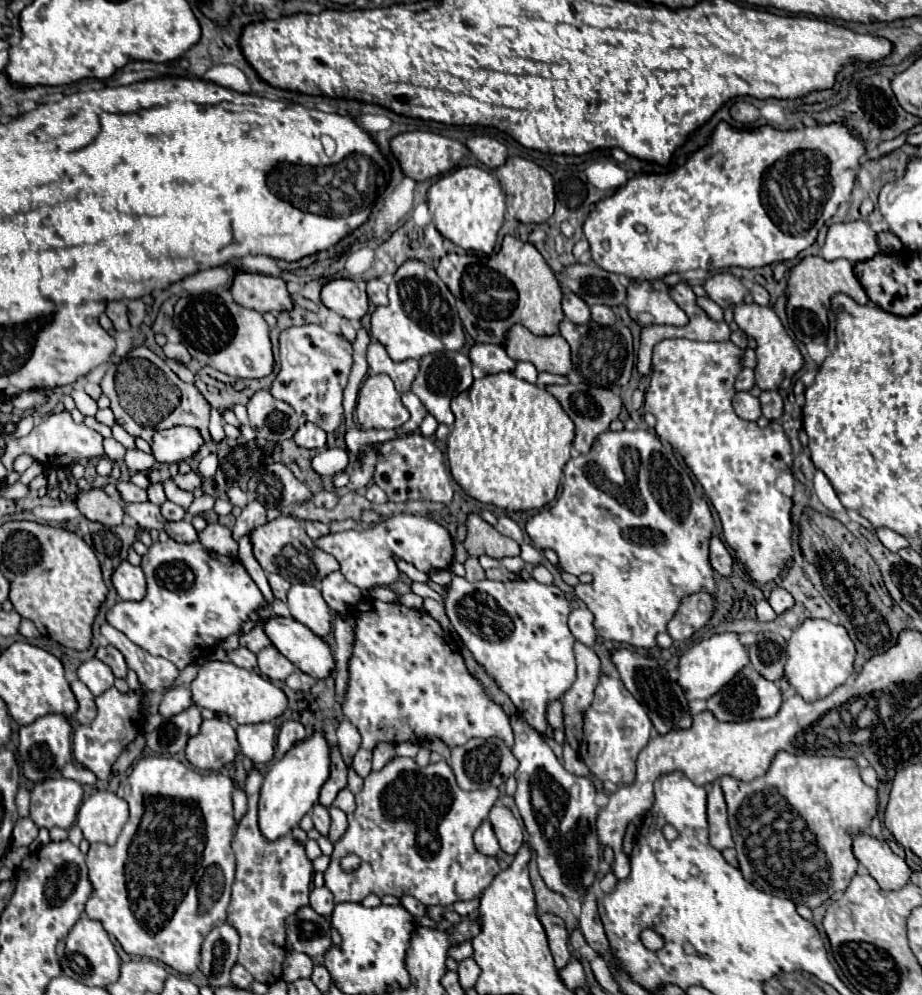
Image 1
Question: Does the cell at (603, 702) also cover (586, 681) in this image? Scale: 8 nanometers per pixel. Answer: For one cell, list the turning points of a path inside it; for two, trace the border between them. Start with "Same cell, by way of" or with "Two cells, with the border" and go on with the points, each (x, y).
Two cells, with the border (577, 750), (583, 737), (583, 714), (594, 700), (595, 690), (601, 673)

